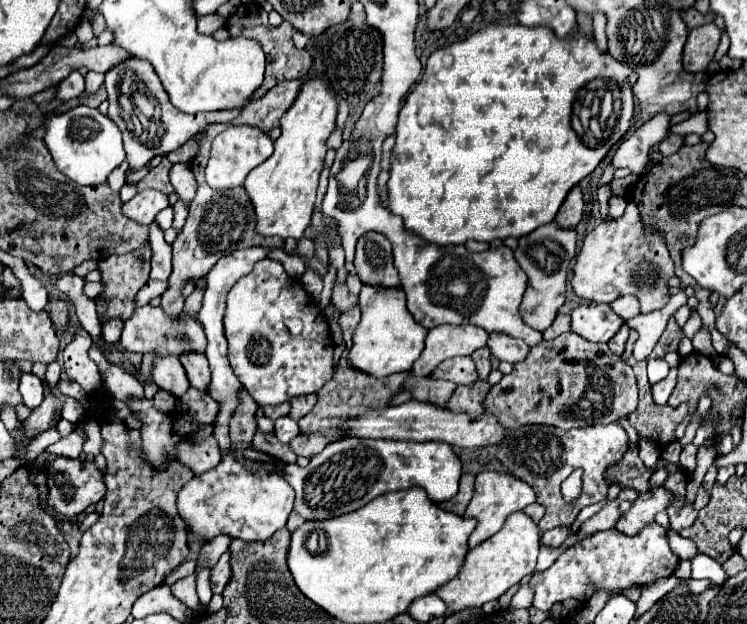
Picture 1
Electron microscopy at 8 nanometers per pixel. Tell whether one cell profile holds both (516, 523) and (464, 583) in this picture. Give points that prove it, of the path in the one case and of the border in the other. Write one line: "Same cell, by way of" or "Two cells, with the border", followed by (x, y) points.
Same cell, by way of (489, 570)

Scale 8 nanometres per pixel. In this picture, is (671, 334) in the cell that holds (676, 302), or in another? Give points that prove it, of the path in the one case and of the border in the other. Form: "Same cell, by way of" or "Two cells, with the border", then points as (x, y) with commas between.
Two cells, with the border (650, 357), (653, 348), (656, 347), (656, 345), (658, 345), (660, 337), (663, 335), (663, 332), (667, 327), (668, 321), (673, 317)

